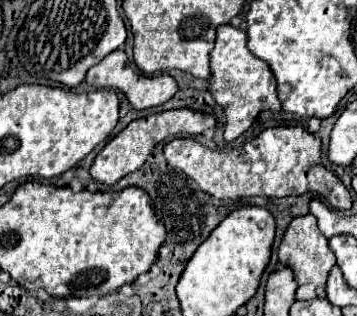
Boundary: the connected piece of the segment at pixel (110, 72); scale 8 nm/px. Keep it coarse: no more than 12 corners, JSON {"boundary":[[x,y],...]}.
{"boundary":[[123,50],[87,72],[93,88],[113,88],[135,110],[159,106],[179,90],[169,74],[141,76]]}

